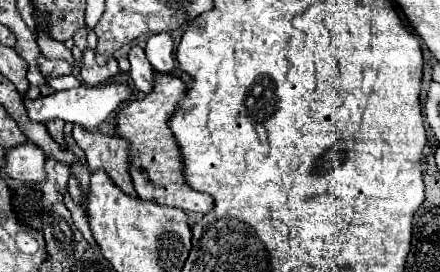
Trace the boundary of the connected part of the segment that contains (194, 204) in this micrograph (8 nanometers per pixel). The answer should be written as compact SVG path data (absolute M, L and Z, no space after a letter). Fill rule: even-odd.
M157 74L155 86L145 98L129 102L117 114L117 136L129 142L129 174L133 178L133 186L141 200L157 202L165 206L175 206L189 212L207 214L213 208L213 198L203 192L189 190L185 186L185 176L181 174L181 154L177 150L177 142L167 126L171 114L179 108L179 102L185 94L187 84L171 74Z

